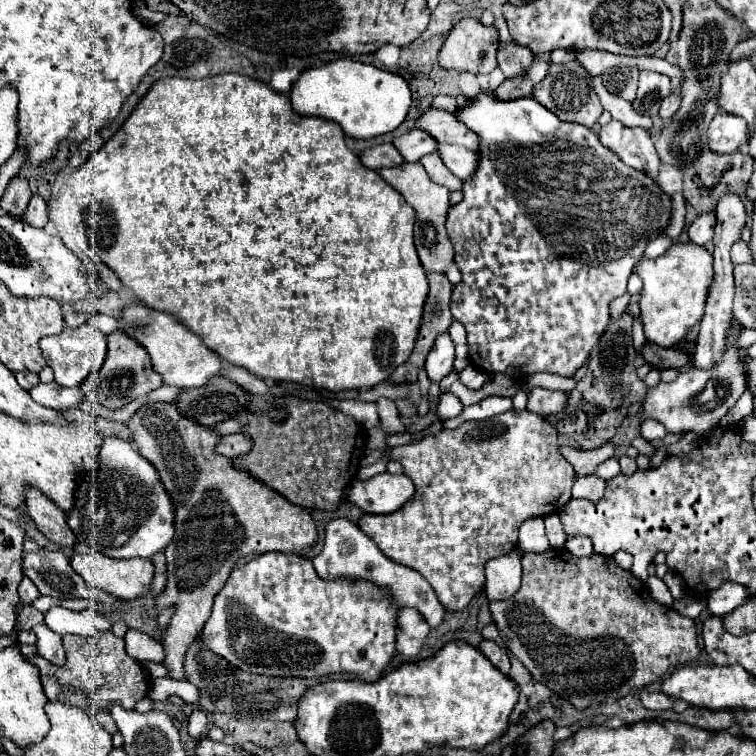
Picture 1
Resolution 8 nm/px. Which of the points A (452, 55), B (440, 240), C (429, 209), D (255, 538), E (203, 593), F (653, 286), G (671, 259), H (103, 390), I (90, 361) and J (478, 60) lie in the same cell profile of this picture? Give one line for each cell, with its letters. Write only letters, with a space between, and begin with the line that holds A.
A J
B C
D E
F G
H
I

